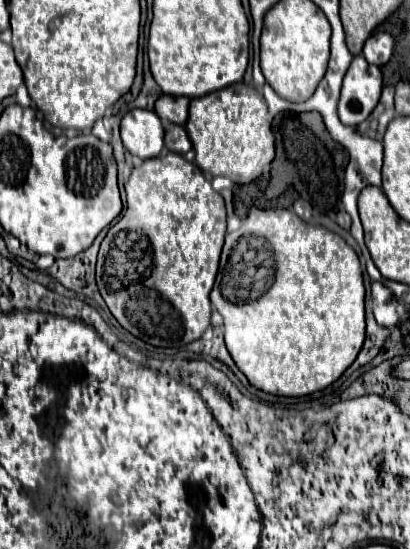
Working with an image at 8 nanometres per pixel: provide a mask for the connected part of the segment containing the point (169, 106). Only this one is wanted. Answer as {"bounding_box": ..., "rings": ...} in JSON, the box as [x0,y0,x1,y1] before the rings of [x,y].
{"bounding_box":[154,95,190,125],"rings":[[[160,95],[160,99],[156,101],[154,111],[164,121],[170,121],[170,123],[176,123],[176,125],[184,125],[186,119],[188,119],[188,105],[190,105],[188,97]]]}

